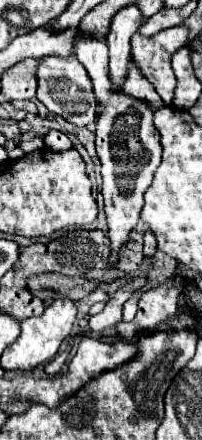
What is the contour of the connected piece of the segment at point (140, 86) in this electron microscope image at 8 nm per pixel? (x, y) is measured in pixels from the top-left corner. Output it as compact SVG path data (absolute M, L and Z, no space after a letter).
M128 61L128 81L124 81L124 91L134 95L136 99L146 99L150 105L154 105L152 109L160 109L162 107L162 99L156 93L156 89L150 85L150 81L146 77L140 77L140 69L136 69L136 61Z

